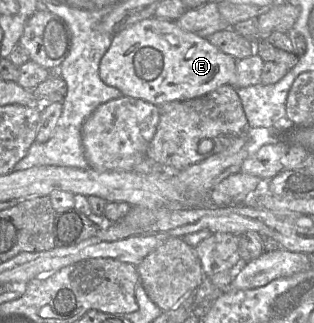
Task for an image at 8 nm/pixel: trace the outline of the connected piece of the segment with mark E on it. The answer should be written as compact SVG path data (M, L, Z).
M154 16L127 27L113 37L100 61L99 76L106 85L119 89L124 96L160 106L166 102L201 97L223 85L234 85L236 64L233 56L222 52L206 38L181 29L176 21Z

